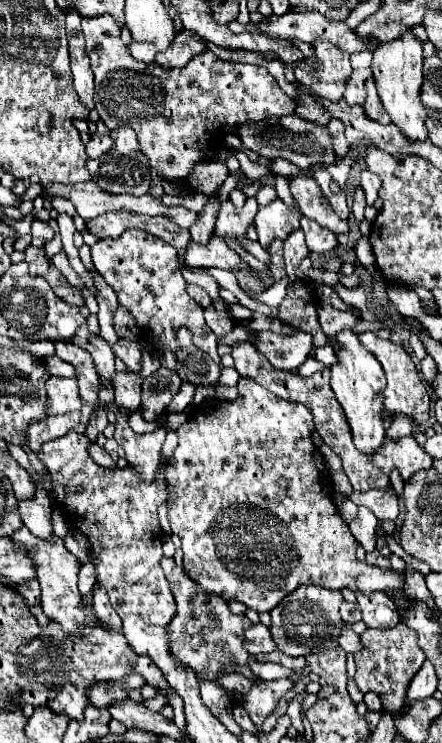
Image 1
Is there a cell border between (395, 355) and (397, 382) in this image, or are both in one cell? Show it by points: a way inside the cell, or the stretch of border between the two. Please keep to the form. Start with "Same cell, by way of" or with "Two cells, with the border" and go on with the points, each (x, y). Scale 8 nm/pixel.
Same cell, by way of (401, 369)

